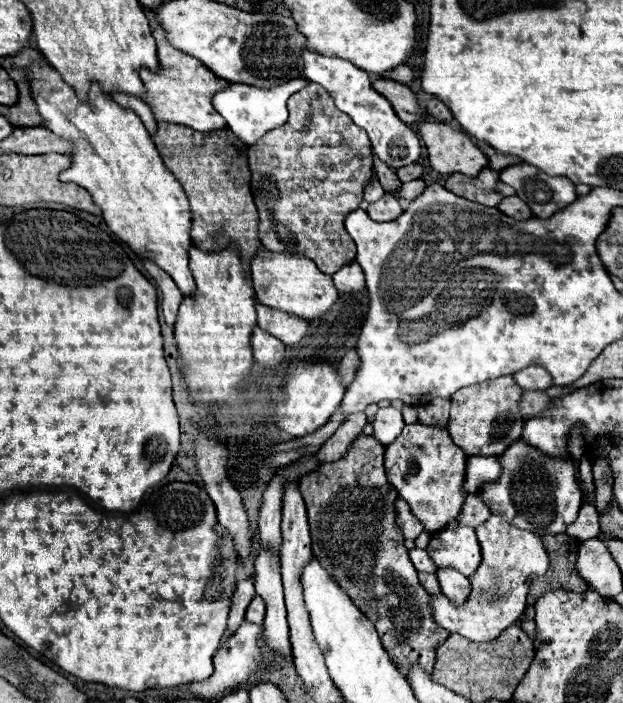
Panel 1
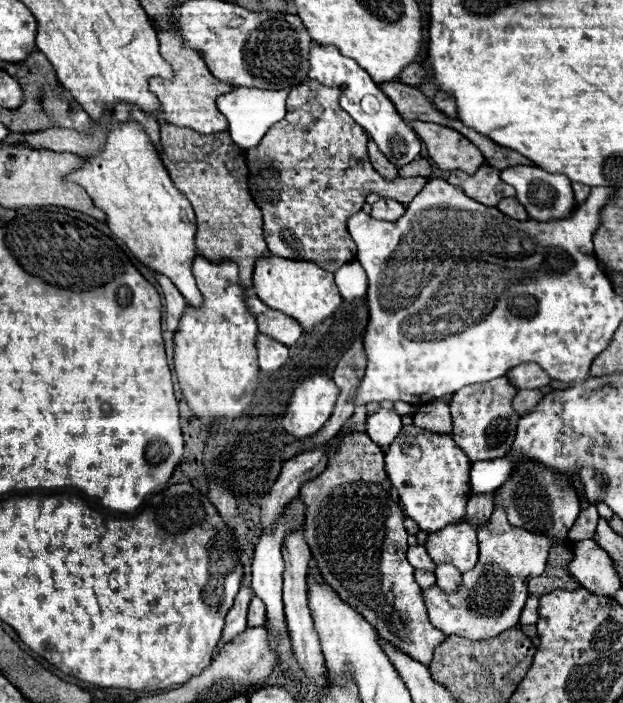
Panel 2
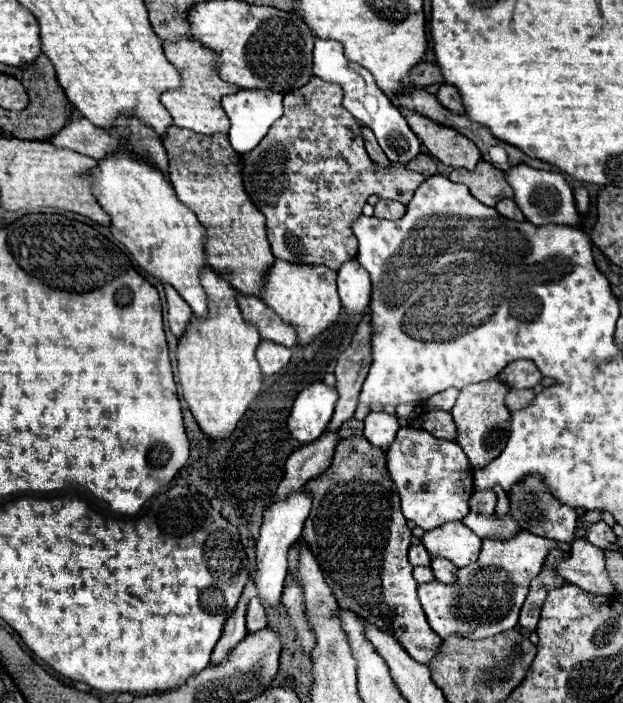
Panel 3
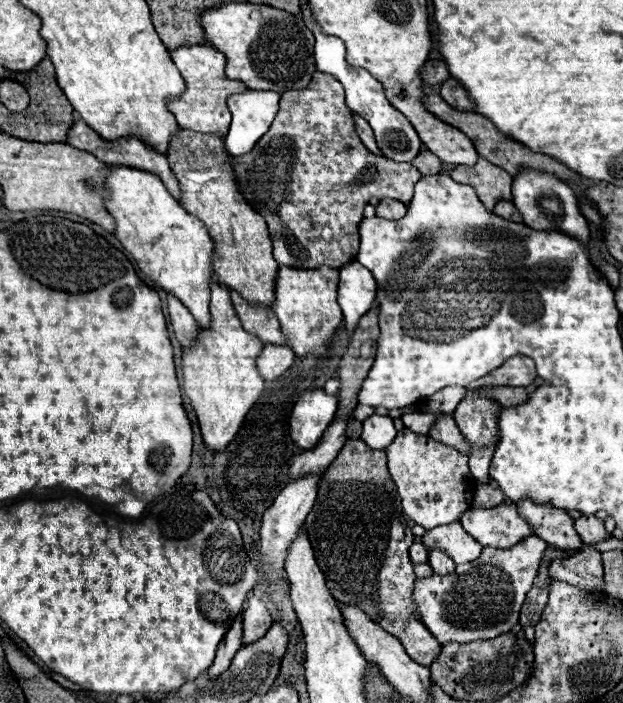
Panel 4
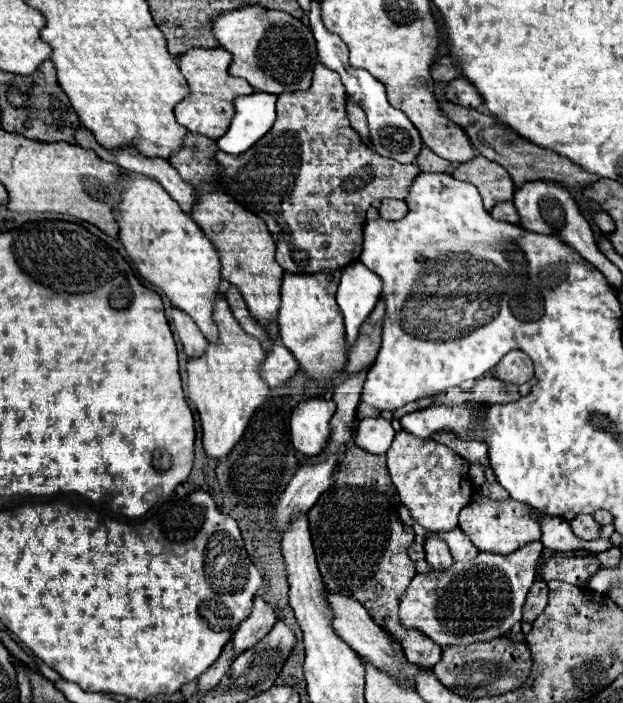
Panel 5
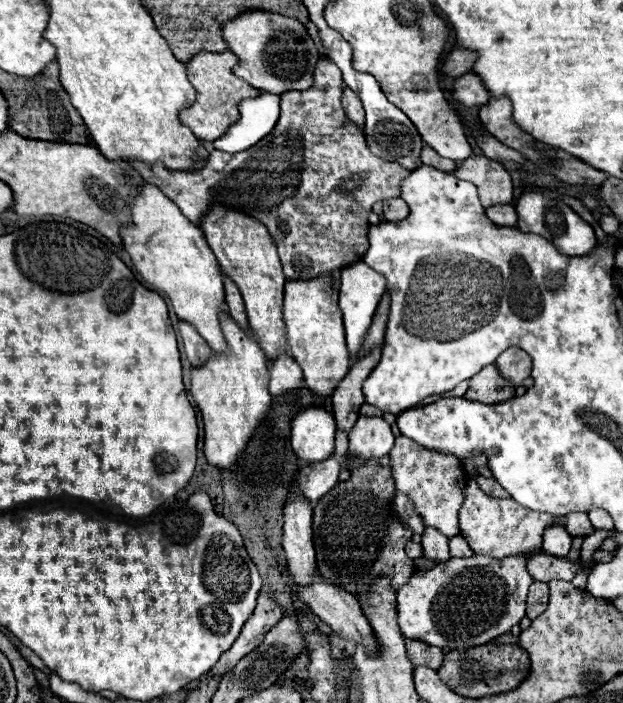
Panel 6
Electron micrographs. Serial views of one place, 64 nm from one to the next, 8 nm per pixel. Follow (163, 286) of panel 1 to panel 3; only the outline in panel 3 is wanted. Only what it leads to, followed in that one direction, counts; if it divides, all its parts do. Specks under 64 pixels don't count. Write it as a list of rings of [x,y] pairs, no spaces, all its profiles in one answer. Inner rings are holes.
[[[164,284],[164,290],[166,290],[166,304],[168,304],[168,324],[170,324],[170,330],[176,338],[182,338],[188,324],[190,324],[190,318],[192,318],[192,310],[190,306],[180,298],[180,294],[176,294],[176,290],[172,290],[172,286]]]

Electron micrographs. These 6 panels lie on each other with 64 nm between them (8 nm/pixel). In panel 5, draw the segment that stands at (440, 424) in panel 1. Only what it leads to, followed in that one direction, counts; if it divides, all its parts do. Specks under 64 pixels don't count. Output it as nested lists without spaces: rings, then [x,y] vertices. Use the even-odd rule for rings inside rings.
[[[436,434],[434,436],[436,442],[442,442],[446,444],[448,448],[454,448],[462,458],[466,458],[470,464],[482,464],[484,466],[484,476],[486,476],[487,481],[495,481],[494,472],[492,468],[488,466],[488,448],[482,444],[482,442],[464,442],[464,440],[458,440],[450,434]]]

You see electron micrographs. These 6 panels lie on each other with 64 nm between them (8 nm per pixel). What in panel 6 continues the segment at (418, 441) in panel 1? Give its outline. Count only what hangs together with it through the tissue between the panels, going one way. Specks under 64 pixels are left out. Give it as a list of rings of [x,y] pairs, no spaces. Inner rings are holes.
[[[404,436],[396,438],[390,462],[396,490],[408,494],[414,500],[418,514],[424,518],[424,524],[444,532],[448,538],[458,536],[458,510],[464,498],[462,488],[468,484],[468,478],[464,478],[464,472],[460,470],[460,462],[456,462],[456,458],[452,456],[424,450],[422,446],[416,446],[416,442]]]

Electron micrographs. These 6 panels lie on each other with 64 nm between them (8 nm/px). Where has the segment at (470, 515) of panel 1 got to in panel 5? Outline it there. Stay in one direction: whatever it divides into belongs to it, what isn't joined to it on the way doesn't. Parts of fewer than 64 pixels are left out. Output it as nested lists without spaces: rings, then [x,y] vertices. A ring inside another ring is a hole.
[[[484,482],[480,486],[480,492],[484,498],[490,498],[490,500],[506,500],[508,498],[508,492],[496,482]]]

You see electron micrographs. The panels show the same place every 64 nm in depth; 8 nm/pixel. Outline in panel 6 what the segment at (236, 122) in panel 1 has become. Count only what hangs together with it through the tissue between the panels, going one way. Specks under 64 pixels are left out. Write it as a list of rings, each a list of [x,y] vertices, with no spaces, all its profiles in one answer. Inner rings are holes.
[[[262,94],[260,98],[240,102],[240,120],[234,124],[228,134],[220,136],[212,142],[214,150],[222,150],[228,154],[244,152],[264,136],[268,136],[280,116],[280,96]]]

